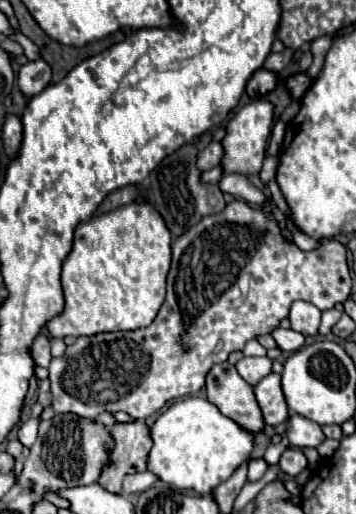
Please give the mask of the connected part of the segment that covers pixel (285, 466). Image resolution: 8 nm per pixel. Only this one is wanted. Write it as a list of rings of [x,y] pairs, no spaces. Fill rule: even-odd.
[[[284,450],[284,454],[280,456],[280,470],[286,474],[296,476],[306,468],[308,468],[308,460],[300,450]]]

